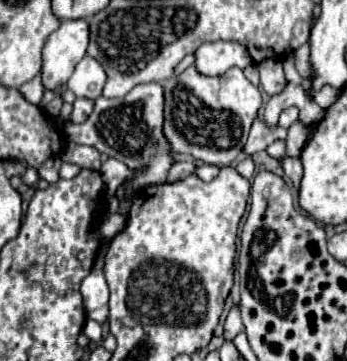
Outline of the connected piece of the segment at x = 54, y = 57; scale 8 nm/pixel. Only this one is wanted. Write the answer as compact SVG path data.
M61 21L59 29L49 35L43 47L41 81L45 89L55 91L57 95L65 91L65 83L71 77L75 65L85 57L87 43L87 21Z

